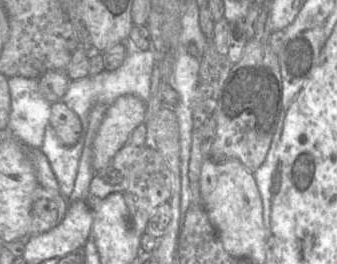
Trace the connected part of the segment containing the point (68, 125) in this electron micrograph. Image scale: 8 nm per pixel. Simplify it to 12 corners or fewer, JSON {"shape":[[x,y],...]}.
{"shape":[[63,101],[51,105],[50,124],[66,146],[81,136],[81,119]]}

